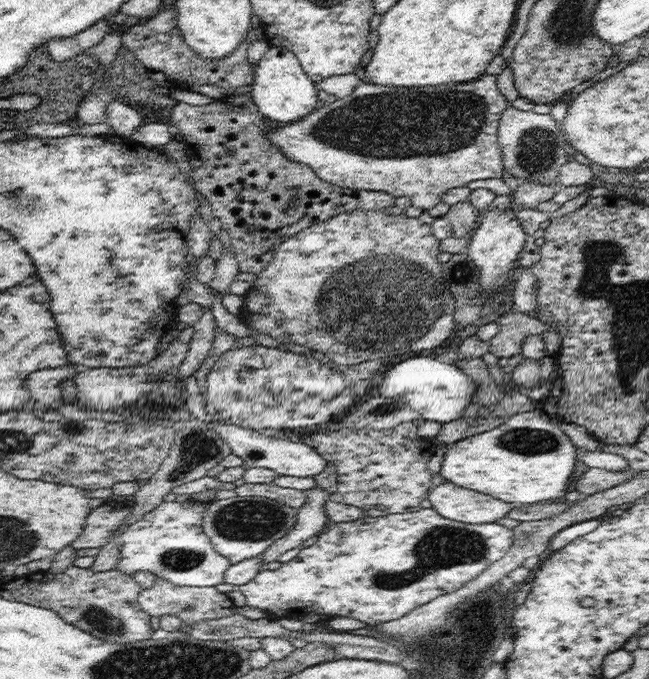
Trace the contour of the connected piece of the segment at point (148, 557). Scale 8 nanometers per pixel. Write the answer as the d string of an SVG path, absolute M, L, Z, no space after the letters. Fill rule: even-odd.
M197 501L187 502L164 502L156 509L147 512L142 520L129 524L121 534L121 551L117 564L118 570L132 575L133 572L148 571L157 577L172 582L176 586L187 587L215 587L224 583L225 572L230 568L231 562L225 556L214 550L212 541L208 538L202 528L204 513L208 510L210 503Z

